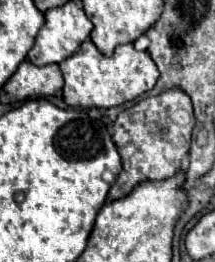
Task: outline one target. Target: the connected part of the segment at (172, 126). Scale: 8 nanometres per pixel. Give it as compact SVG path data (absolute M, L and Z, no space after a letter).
M165 90L157 96L149 96L135 106L123 110L113 126L113 142L123 160L123 170L109 190L107 202L127 196L143 180L163 180L181 168L185 154L189 152L191 132L195 126L193 104L183 90Z

